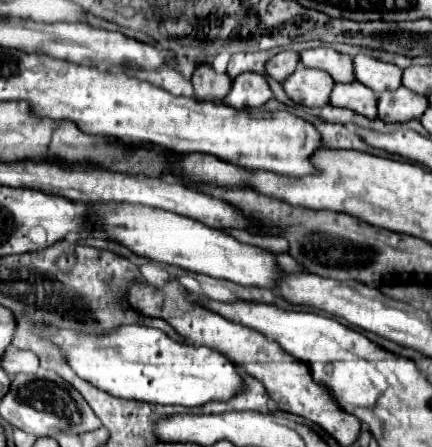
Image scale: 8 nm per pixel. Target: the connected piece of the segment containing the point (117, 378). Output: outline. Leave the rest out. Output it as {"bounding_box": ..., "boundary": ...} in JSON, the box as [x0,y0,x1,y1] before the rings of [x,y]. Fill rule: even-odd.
{"bounding_box":[44,325,244,407],"boundary":[[[122,325],[112,333],[46,329],[44,337],[60,347],[78,377],[118,399],[200,407],[210,401],[228,401],[244,389],[242,377],[226,355],[210,347],[174,341],[160,329],[142,325]]]}

